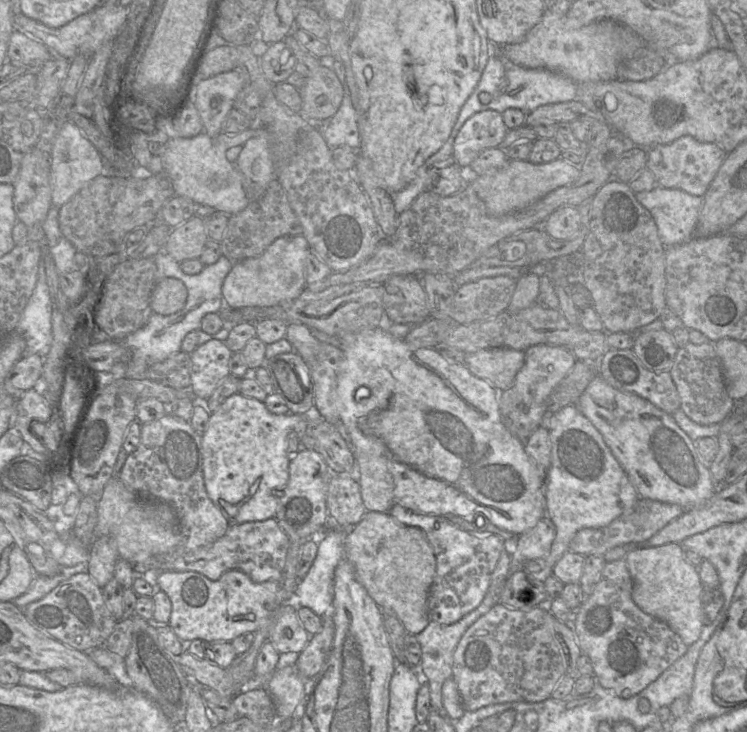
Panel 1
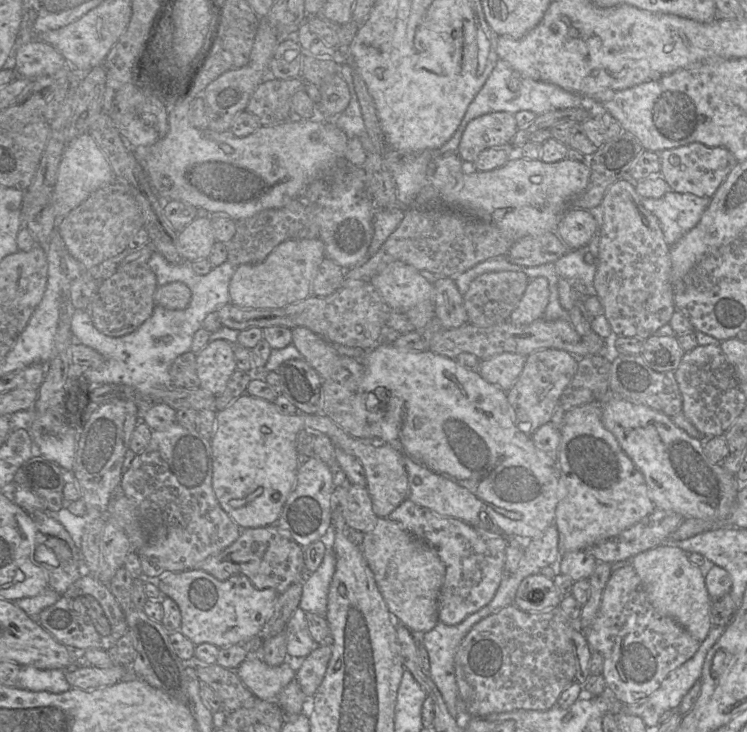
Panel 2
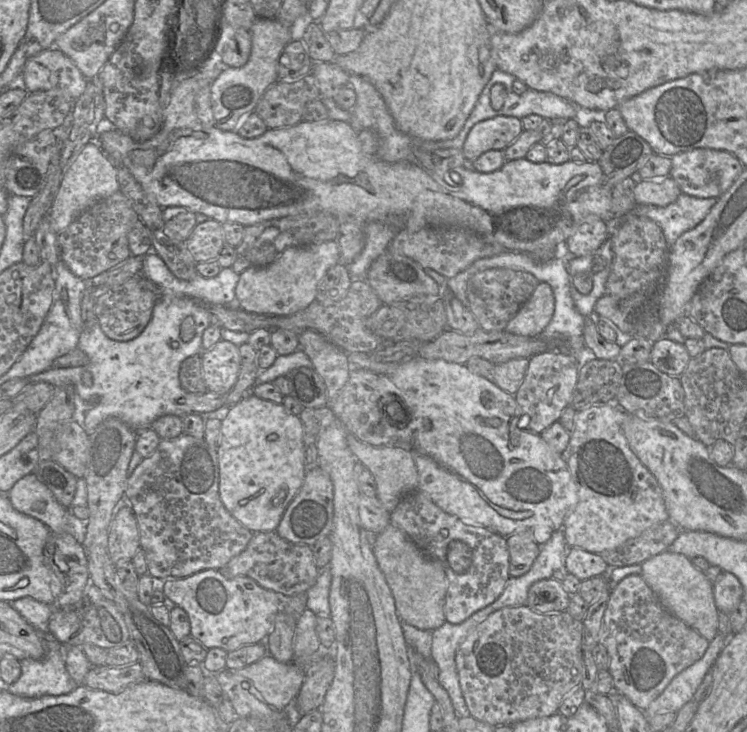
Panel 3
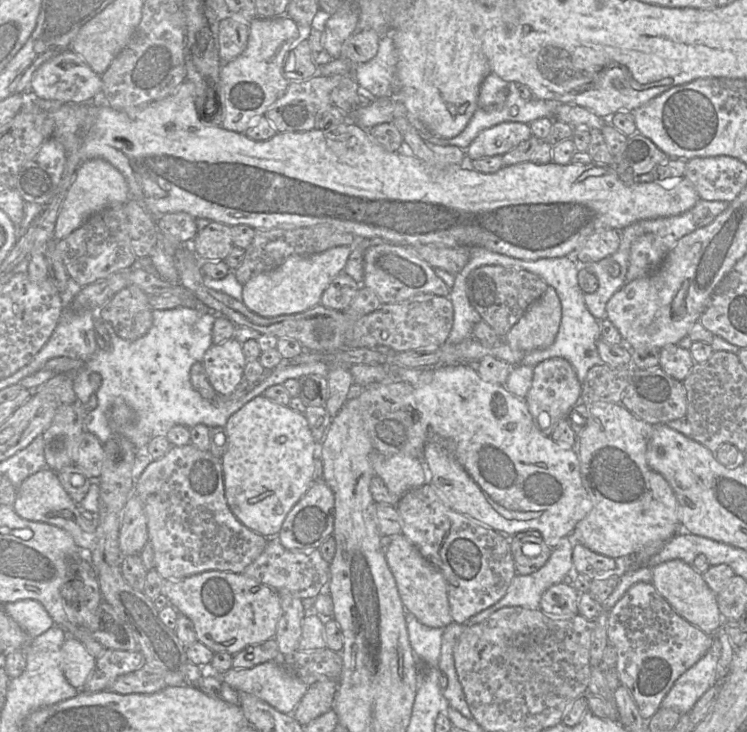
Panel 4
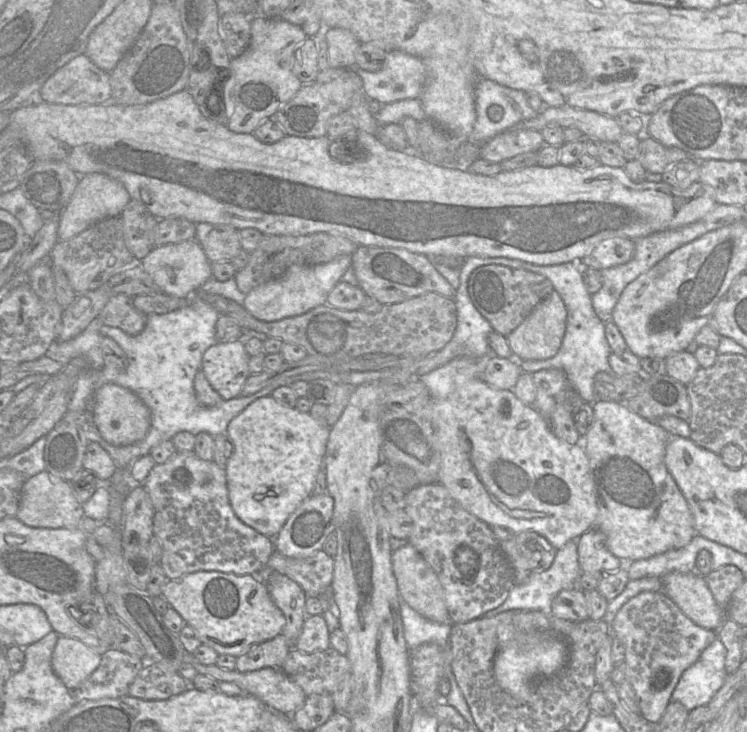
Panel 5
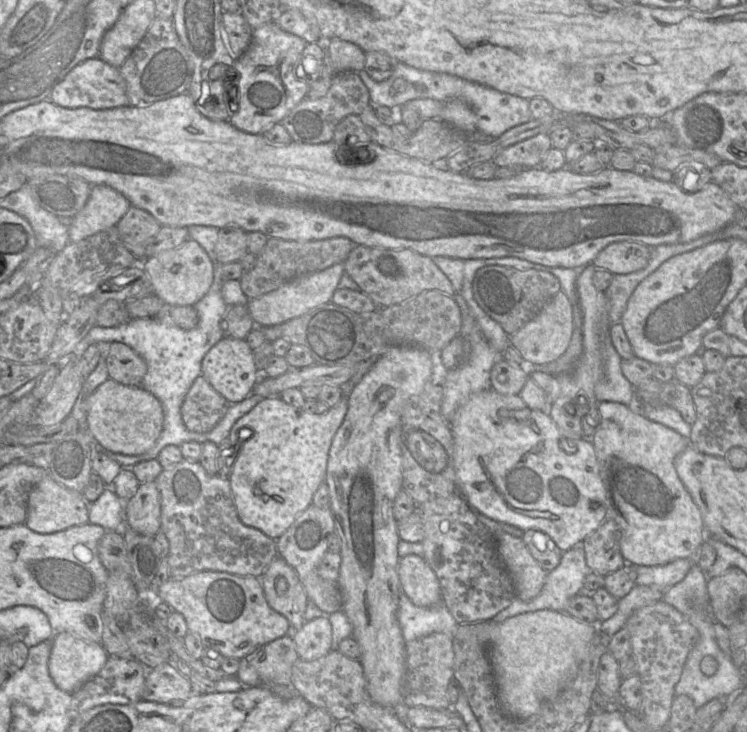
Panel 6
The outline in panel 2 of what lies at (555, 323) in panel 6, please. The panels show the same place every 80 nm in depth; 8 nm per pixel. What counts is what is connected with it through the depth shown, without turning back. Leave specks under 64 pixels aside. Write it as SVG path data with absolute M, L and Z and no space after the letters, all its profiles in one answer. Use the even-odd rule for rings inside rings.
M544 277L530 279L515 310L510 315L512 323L527 325L543 318L549 302L548 280Z

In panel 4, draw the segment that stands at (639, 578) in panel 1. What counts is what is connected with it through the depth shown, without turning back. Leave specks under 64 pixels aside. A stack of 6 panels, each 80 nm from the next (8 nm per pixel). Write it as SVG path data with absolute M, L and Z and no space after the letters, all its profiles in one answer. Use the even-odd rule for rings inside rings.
M674 559L651 568L652 584L674 611L709 635L715 635L723 623L716 594L709 588L702 574L686 562Z

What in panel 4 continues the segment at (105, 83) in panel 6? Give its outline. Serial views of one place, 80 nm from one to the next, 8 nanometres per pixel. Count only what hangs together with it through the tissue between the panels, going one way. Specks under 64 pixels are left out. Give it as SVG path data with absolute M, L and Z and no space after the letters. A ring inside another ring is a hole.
M67 49L44 62L35 71L30 91L42 100L63 104L83 104L101 96L102 80L80 55Z

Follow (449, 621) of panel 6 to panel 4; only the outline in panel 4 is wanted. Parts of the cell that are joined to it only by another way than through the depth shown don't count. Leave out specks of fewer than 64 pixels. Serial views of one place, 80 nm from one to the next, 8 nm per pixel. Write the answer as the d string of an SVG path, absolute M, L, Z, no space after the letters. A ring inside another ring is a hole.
M405 610L405 622L412 651L425 668L437 668L441 650L443 628L432 628L420 623Z

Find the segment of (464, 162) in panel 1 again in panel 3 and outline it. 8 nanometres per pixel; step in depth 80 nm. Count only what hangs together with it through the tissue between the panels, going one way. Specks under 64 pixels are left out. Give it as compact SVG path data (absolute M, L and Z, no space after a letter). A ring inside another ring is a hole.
M496 116L476 123L469 131L462 152L470 161L489 150L504 151L523 131L521 120Z

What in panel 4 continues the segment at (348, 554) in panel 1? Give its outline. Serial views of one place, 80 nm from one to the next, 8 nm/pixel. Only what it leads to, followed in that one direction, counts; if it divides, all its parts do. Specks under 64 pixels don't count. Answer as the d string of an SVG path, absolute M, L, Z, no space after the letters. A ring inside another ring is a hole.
M403 533L391 536L394 537L385 547L385 557L405 610L412 613L425 626L444 629L453 622L444 575L420 553Z

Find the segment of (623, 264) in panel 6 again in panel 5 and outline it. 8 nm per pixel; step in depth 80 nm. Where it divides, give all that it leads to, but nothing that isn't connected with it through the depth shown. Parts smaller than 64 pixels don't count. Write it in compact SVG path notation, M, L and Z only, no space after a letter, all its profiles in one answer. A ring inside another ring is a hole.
M613 237L599 242L587 256L580 259L580 262L586 267L601 270L627 263L634 252L634 240Z

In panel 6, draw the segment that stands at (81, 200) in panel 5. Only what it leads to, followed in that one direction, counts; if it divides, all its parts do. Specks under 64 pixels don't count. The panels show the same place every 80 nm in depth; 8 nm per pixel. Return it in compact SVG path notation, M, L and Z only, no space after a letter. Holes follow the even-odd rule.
M92 185L84 207L68 220L71 242L79 242L88 236L116 226L131 203L117 190L107 185Z

